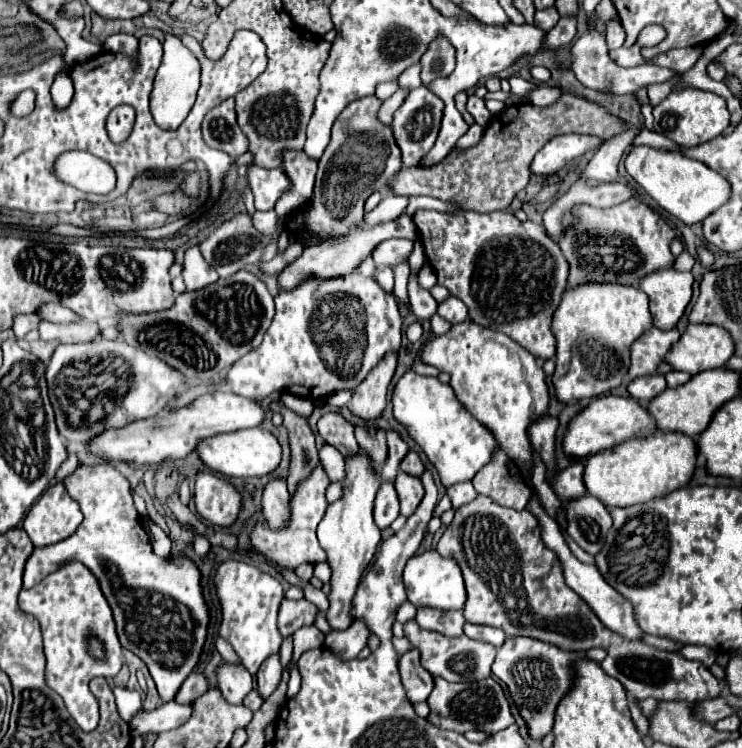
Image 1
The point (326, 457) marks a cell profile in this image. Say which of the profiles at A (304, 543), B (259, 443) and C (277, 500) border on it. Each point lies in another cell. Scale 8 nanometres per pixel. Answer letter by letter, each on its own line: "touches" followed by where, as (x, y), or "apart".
A: touches (325, 472)
B: apart
C: apart

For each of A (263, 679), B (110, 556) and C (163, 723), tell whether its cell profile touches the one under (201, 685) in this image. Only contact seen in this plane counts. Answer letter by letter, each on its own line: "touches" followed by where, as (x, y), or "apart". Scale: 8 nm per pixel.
A: apart
B: touches (182, 684)
C: touches (182, 702)

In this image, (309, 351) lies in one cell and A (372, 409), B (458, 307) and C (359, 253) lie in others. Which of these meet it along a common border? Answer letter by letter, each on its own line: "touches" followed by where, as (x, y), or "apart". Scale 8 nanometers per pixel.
A: touches (373, 367)
B: apart
C: touches (314, 277)

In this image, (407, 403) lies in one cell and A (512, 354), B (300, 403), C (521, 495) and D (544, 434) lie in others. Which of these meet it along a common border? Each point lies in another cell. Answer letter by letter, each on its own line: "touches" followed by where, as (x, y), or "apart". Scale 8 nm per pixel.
A: touches (474, 416)
B: apart
C: touches (486, 464)
D: apart

